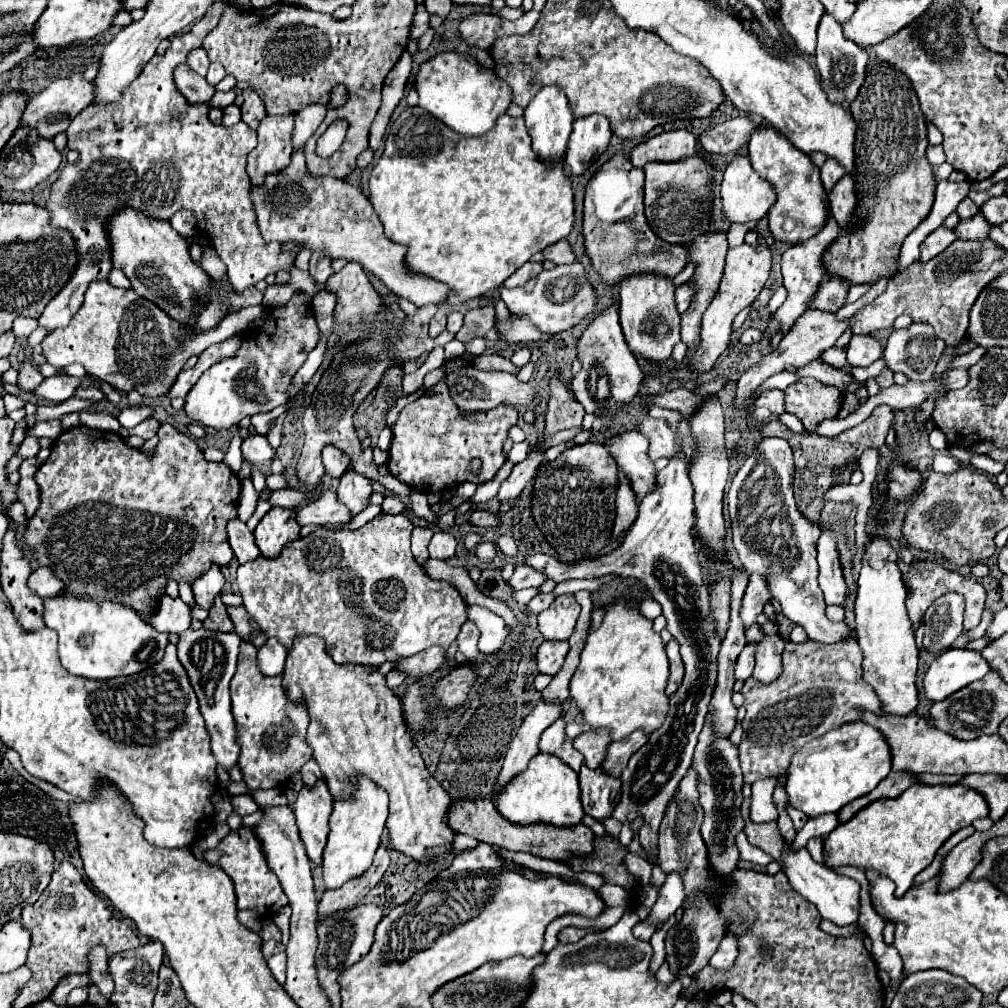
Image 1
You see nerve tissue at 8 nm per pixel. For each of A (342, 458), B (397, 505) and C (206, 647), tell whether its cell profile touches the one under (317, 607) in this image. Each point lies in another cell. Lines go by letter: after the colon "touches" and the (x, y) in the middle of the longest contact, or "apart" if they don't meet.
A: apart
B: touches (391, 513)
C: apart

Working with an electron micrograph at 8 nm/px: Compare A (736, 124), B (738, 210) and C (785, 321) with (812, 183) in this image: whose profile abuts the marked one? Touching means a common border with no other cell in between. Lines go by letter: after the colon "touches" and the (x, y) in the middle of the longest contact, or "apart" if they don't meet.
A: touches (753, 133)
B: touches (765, 181)
C: touches (813, 234)

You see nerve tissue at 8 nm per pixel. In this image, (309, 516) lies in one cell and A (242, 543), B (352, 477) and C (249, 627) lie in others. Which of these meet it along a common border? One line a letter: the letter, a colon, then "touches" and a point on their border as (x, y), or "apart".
A: apart
B: touches (343, 505)
C: apart

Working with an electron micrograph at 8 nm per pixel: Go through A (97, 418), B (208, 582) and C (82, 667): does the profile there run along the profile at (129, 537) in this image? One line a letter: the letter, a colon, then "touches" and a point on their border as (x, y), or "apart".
A: touches (100, 430)
B: touches (207, 570)
C: touches (107, 601)

